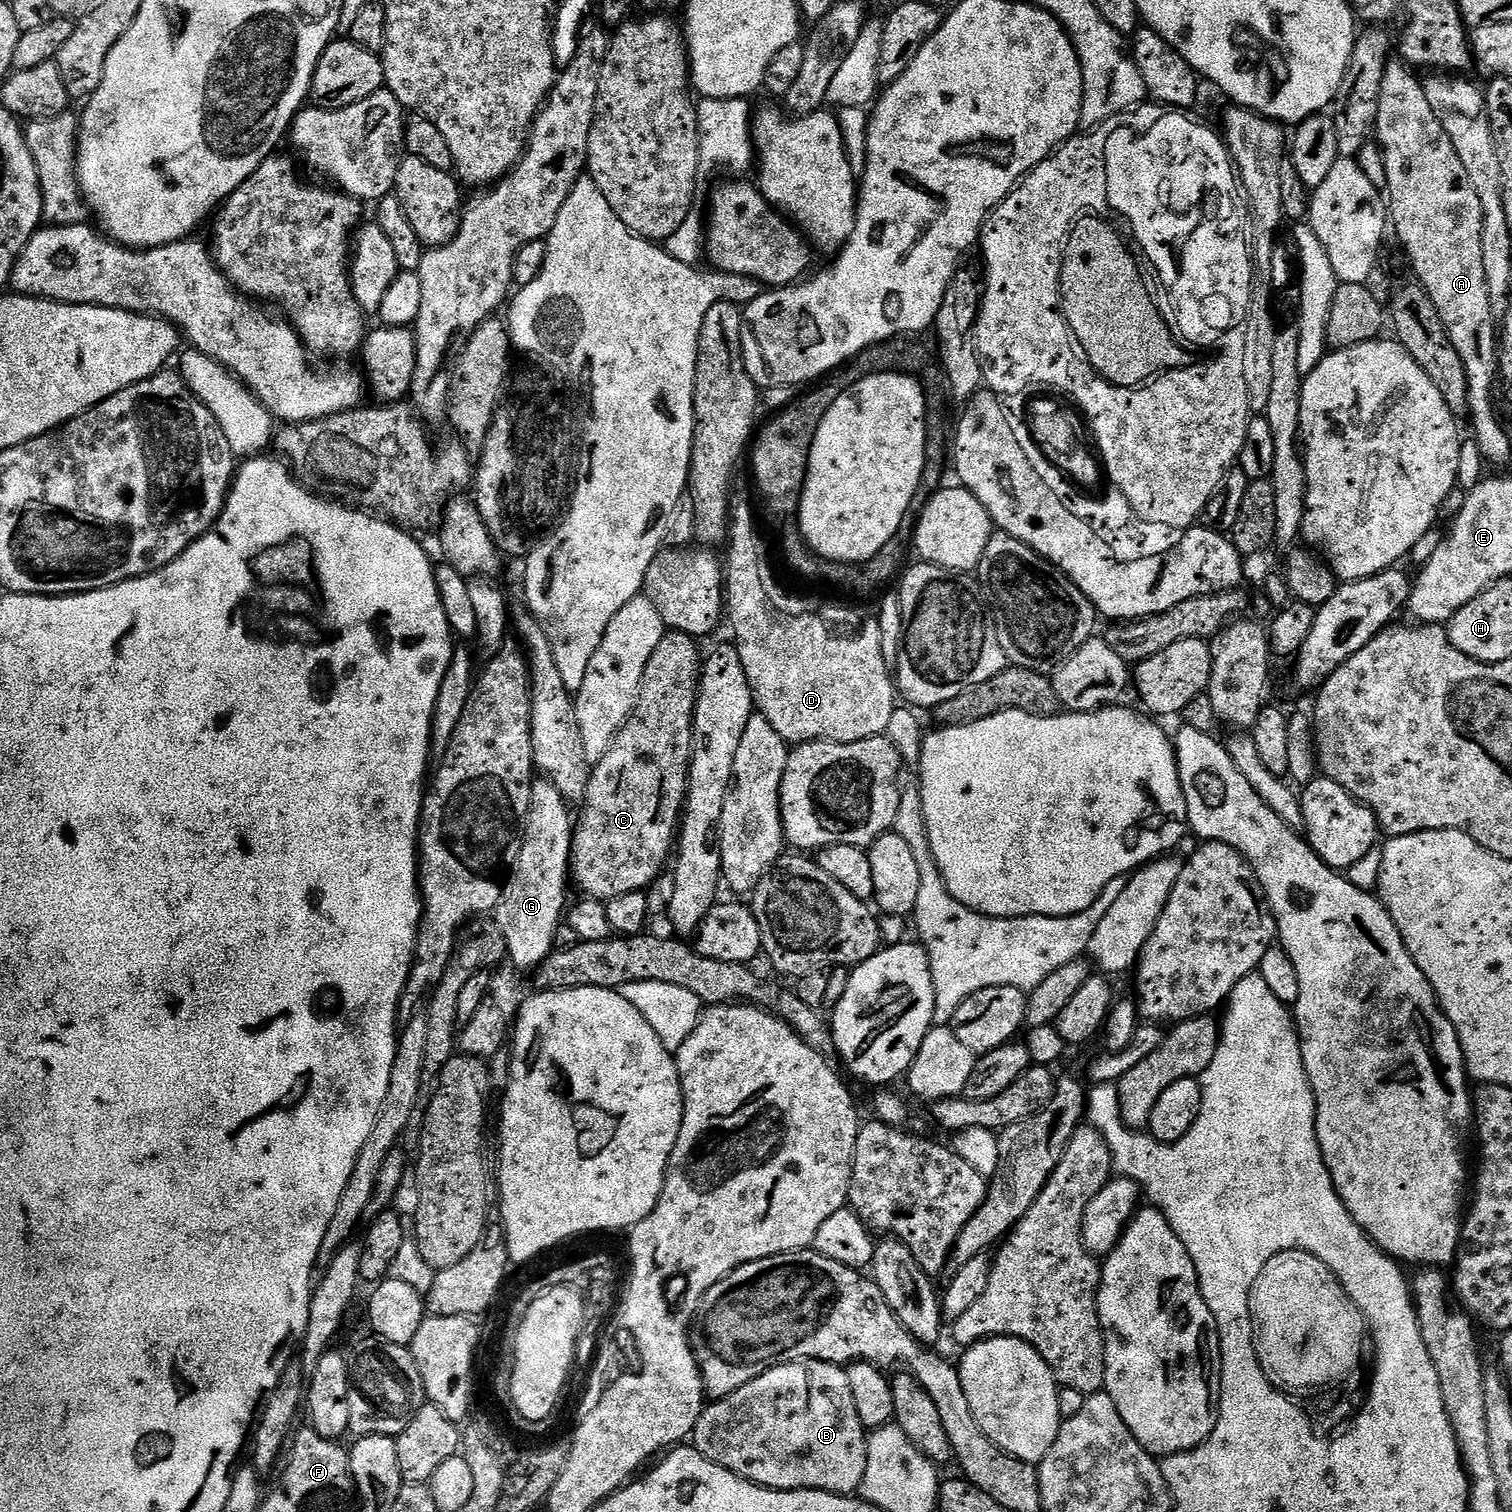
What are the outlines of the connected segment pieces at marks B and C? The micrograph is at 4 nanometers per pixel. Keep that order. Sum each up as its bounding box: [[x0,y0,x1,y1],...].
[[690,1360,867,1494],[570,631,702,902]]

